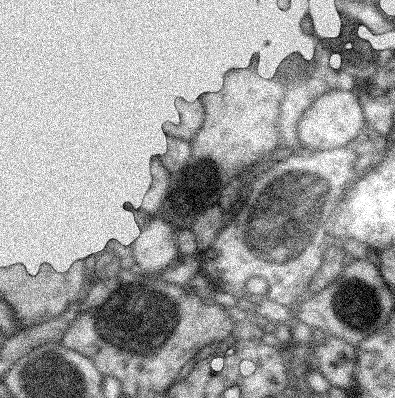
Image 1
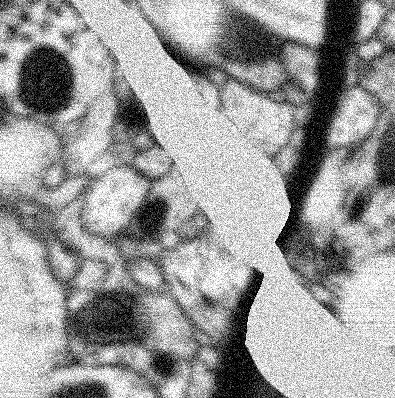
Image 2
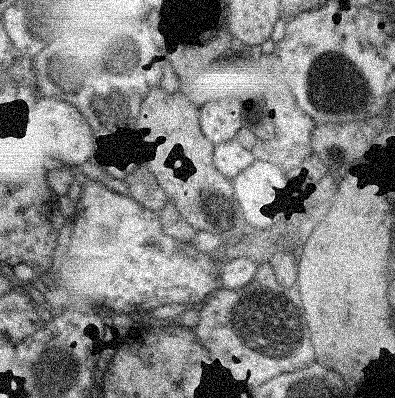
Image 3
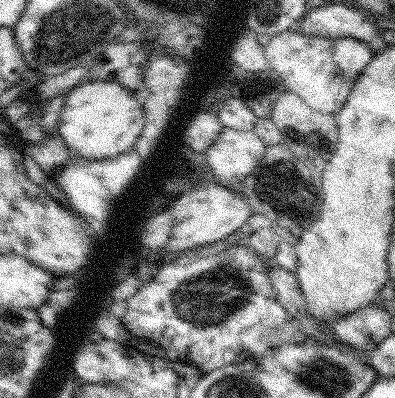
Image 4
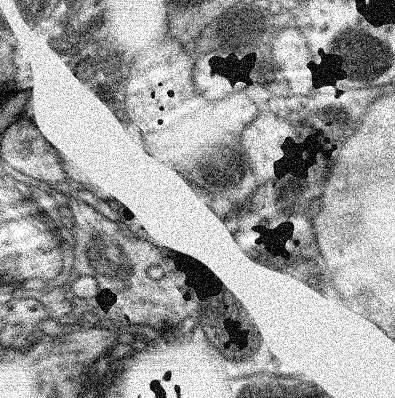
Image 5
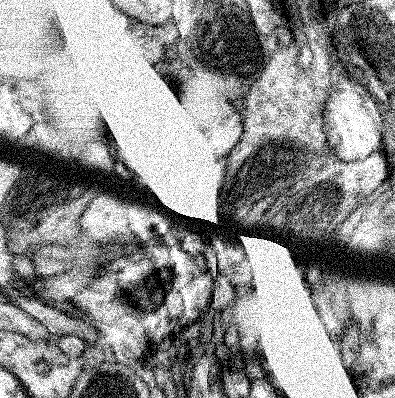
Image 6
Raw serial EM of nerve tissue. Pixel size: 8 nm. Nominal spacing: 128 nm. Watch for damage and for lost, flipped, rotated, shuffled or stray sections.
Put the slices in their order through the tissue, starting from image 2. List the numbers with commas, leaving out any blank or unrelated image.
2, 3, 5, 1, 4, 6

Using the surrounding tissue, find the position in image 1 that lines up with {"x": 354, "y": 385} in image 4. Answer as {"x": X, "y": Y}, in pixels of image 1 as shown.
{"x": 20, "y": 377}

